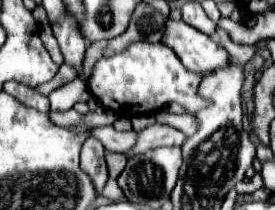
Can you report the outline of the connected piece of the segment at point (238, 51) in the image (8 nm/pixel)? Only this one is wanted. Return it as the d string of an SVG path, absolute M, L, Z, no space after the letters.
M217 29L217 41L227 49L227 53L231 55L233 61L243 63L243 65L245 65L245 63L255 55L255 51L257 51L257 45L239 45L239 43L233 43L223 29Z

